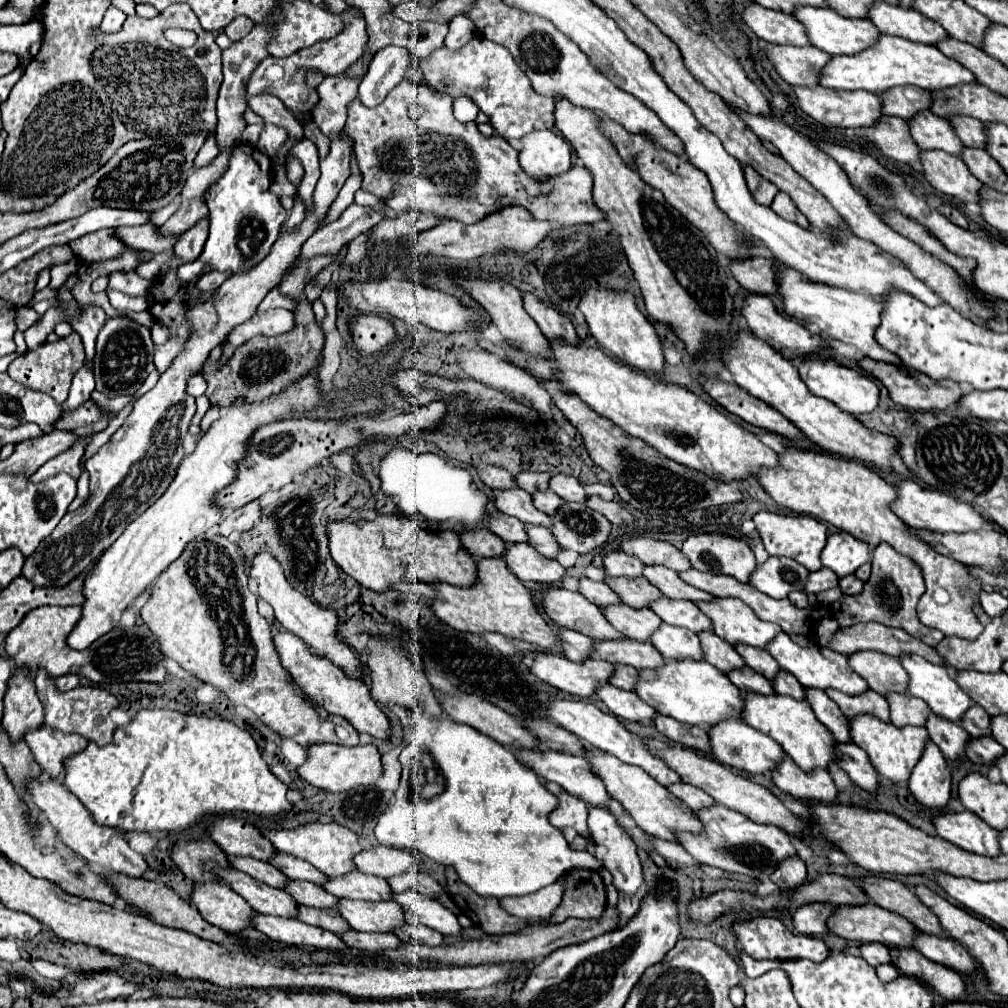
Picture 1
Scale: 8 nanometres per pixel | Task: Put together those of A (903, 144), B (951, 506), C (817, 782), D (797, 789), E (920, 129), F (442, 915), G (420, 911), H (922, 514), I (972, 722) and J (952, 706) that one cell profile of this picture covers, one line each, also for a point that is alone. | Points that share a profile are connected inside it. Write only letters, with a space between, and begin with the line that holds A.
A
B H
C D
E
F G
I
J

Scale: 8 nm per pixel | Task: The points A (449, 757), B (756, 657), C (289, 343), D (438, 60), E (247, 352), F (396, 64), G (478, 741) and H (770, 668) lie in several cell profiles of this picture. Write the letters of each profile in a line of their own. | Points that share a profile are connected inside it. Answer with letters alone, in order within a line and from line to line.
A G
B H
C E
D
F

